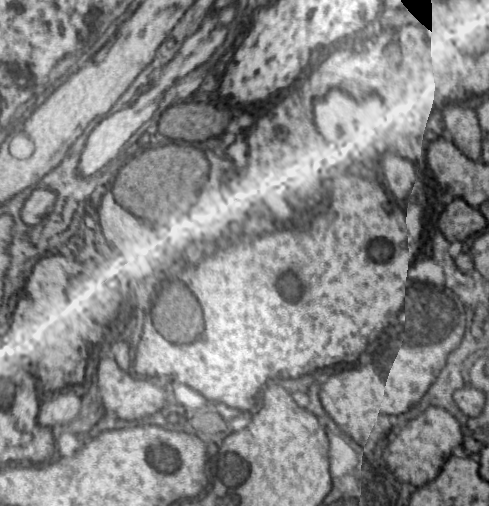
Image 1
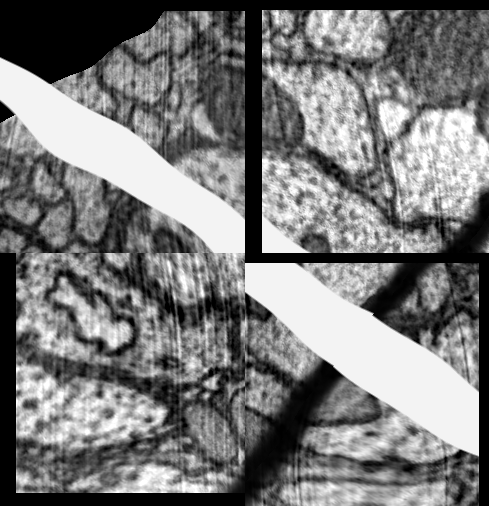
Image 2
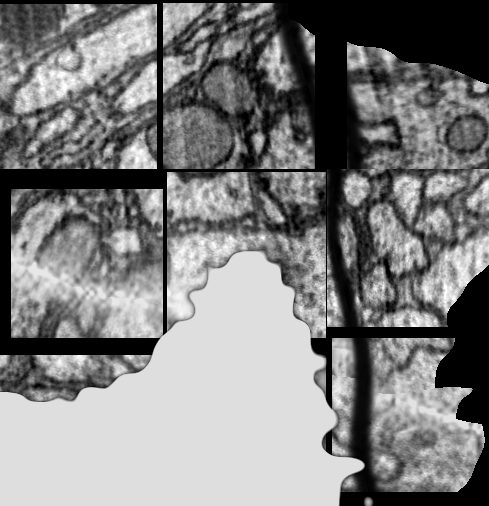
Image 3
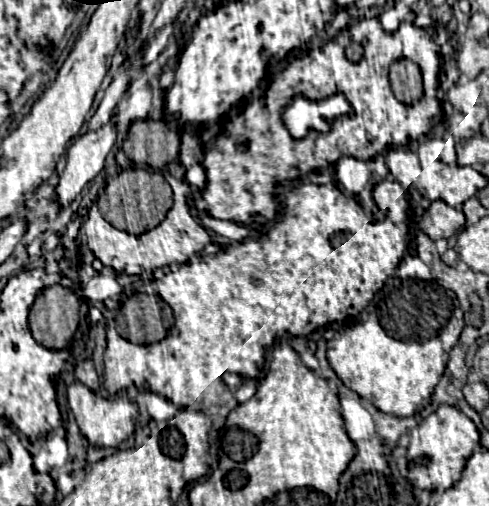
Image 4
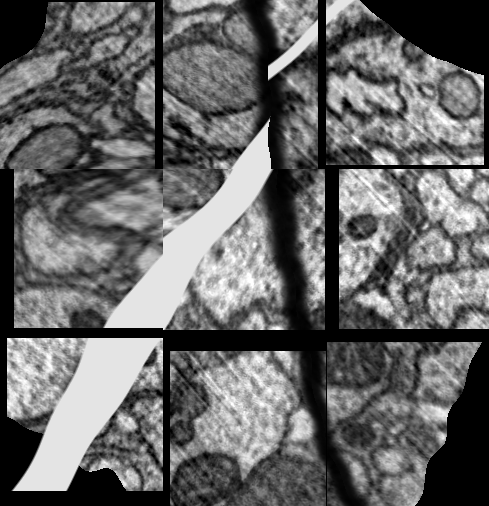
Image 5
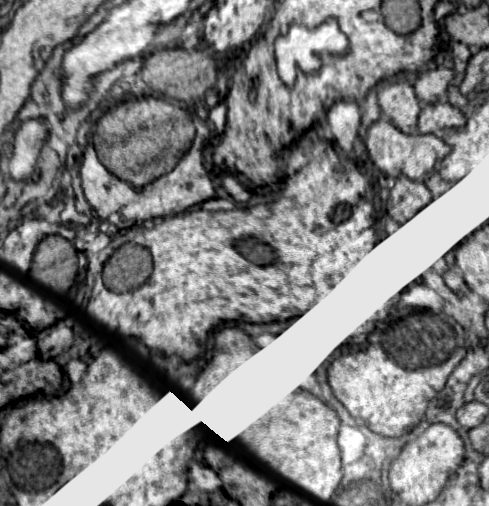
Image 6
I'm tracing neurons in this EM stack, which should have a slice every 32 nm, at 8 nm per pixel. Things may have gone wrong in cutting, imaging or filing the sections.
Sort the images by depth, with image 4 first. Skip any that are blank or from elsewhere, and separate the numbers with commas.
4, 3, 1, 2, 6, 5

